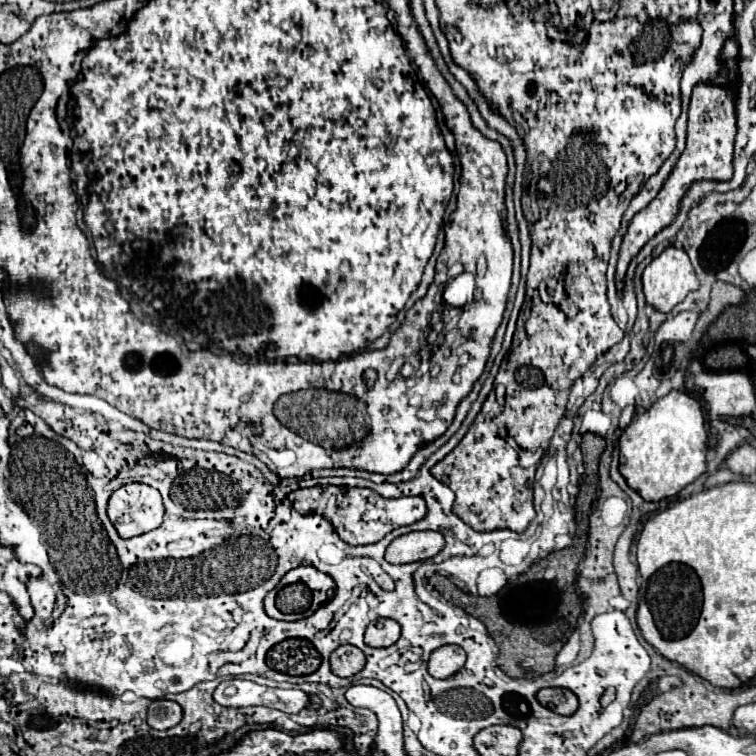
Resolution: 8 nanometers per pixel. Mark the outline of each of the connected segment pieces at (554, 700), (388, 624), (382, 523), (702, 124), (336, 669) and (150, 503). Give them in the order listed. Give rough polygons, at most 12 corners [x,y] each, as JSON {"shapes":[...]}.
{"shapes":[[[543,688],[537,700],[555,714],[571,716],[577,696],[565,688]],[[389,618],[367,626],[365,644],[371,648],[393,646],[401,626]],[[315,486],[287,498],[351,546],[375,544],[427,514],[423,498]],[[693,88],[687,146],[657,198],[629,224],[617,292],[629,262],[681,208],[699,180],[733,176],[733,96]],[[345,644],[331,654],[331,672],[355,676],[365,666],[365,654]],[[121,486],[107,514],[121,538],[163,522],[161,494]]]}

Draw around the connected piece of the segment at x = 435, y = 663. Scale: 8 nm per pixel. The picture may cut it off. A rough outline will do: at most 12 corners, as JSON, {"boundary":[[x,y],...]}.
{"boundary":[[441,646],[429,658],[429,674],[445,680],[465,664],[459,646]]}

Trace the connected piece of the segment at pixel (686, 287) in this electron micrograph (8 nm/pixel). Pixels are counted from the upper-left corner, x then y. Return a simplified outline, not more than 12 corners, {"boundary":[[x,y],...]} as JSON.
{"boundary":[[669,246],[643,272],[647,304],[671,312],[699,288],[685,250]]}

